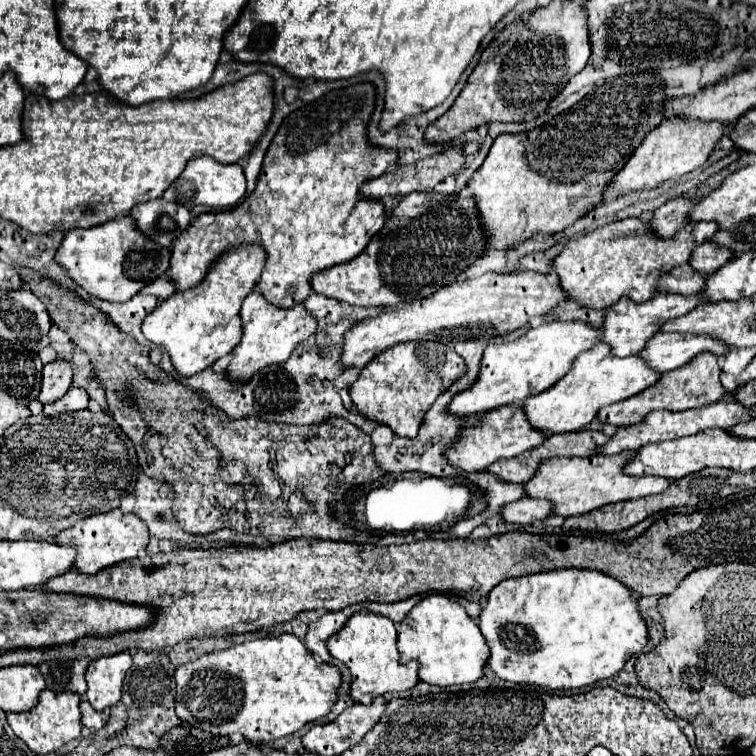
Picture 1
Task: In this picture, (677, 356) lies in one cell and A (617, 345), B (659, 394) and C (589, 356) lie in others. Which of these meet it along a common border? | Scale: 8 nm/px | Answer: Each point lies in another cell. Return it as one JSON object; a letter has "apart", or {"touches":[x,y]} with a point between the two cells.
{"A":{"touches":[646,342]},"B":{"touches":[690,360]},"C":{"touches":[647,365]}}

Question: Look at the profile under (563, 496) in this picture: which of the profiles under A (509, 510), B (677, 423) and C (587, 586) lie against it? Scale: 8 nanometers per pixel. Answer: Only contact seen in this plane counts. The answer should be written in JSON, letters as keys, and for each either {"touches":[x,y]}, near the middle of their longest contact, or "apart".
{"A":{"touches":[542,499]},"B":{"touches":[614,453]},"C":"apart"}

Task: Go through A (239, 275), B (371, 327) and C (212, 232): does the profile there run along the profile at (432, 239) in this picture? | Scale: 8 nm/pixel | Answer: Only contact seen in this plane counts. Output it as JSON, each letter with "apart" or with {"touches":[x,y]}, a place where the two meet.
{"A":"apart","B":{"touches":[423,297]},"C":{"touches":[347,261]}}

